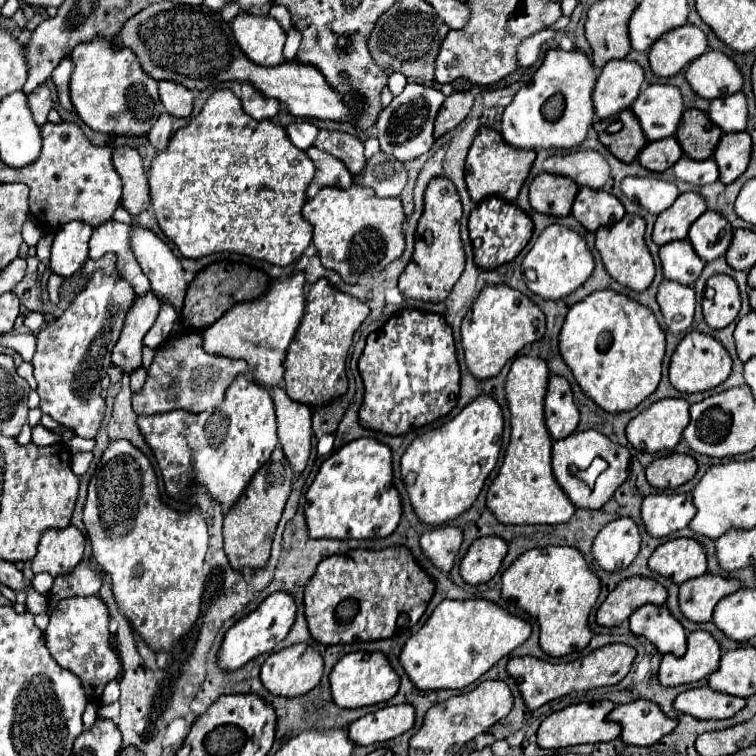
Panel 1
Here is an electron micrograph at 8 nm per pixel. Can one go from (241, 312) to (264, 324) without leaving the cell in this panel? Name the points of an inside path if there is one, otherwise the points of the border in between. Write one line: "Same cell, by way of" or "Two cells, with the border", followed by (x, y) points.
Same cell, by way of (254, 312)

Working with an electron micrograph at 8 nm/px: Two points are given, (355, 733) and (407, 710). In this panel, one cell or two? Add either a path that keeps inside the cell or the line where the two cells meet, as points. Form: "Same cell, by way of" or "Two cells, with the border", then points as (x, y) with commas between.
Same cell, by way of (381, 725)

